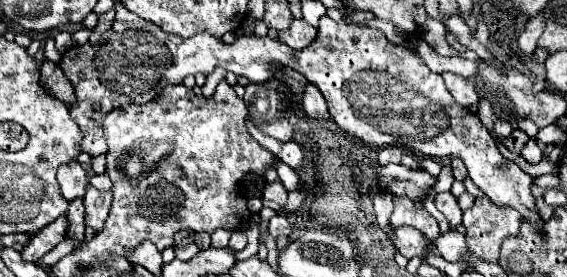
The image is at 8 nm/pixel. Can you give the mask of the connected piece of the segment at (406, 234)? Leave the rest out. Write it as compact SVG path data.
M393 227L391 243L407 259L415 255L425 257L427 253L427 239L417 229L411 229L411 227Z

